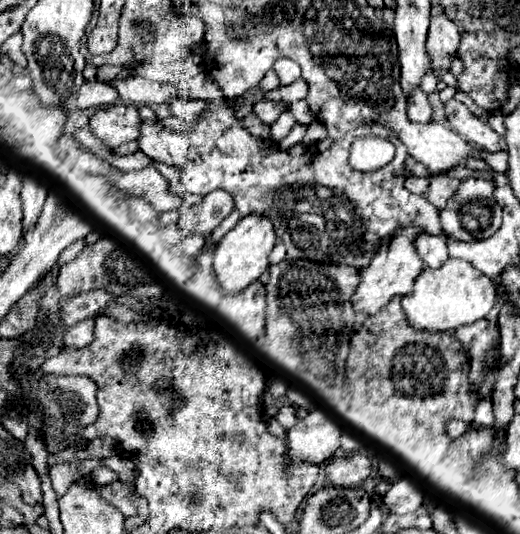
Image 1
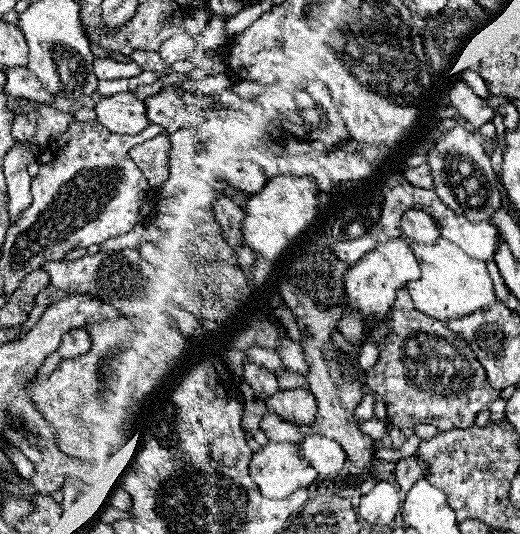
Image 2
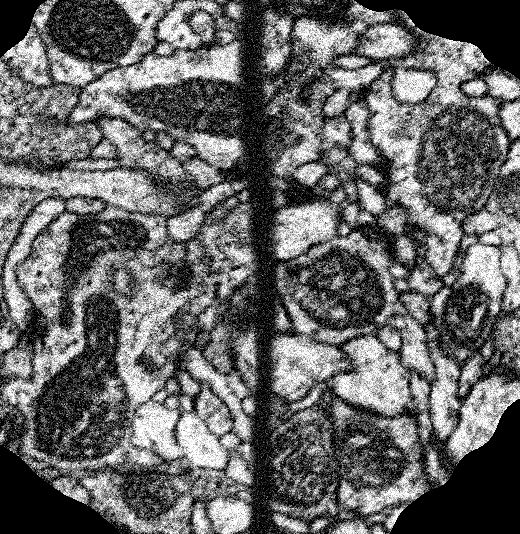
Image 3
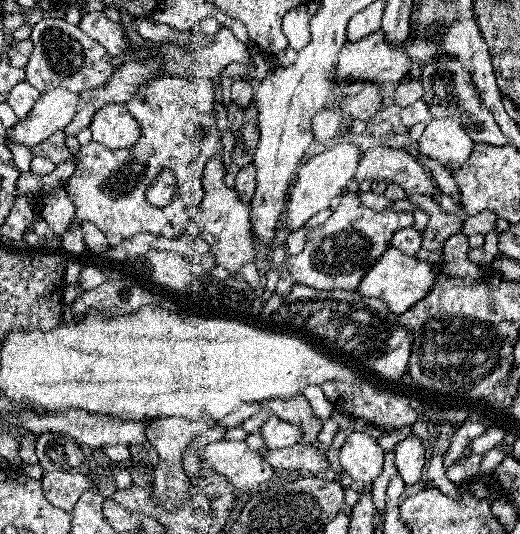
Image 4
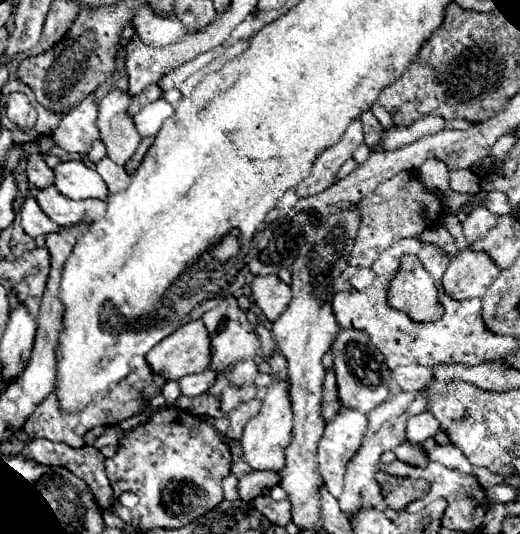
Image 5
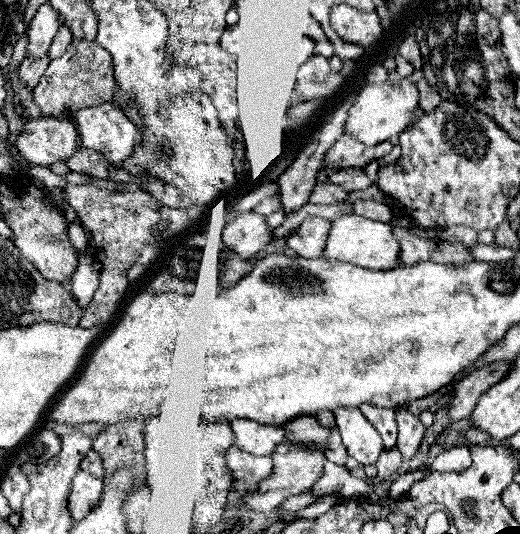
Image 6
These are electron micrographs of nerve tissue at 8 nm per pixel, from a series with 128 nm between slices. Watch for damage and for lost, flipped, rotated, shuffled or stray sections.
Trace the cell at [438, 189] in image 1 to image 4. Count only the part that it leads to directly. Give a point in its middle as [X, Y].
[380, 203]

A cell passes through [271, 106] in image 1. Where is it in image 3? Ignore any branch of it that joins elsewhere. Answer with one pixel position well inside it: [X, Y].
[336, 131]

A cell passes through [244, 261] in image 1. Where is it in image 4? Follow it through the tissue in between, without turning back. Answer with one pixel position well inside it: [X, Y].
[324, 176]

